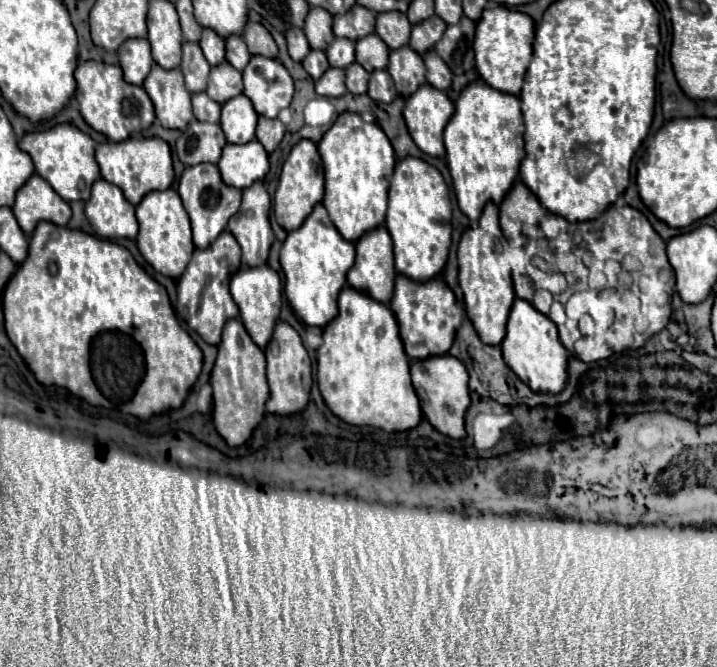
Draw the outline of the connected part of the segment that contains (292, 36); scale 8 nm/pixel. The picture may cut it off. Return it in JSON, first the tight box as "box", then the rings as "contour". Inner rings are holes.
{"box":[286,30,310,62],"contour":[[[288,30],[286,40],[288,40],[290,58],[294,62],[302,62],[306,58],[306,54],[310,52],[310,46],[308,46],[308,40],[306,40],[304,32],[302,30]]]}

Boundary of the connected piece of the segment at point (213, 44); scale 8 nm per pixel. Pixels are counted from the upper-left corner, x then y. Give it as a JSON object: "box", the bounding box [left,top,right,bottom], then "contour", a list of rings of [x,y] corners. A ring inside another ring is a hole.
{"box":[198,28,226,66],"contour":[[[204,28],[202,30],[202,38],[200,38],[198,44],[200,44],[200,48],[202,48],[202,52],[204,52],[204,56],[206,56],[210,66],[218,66],[218,64],[224,62],[224,48],[226,48],[226,44],[214,30]]]}

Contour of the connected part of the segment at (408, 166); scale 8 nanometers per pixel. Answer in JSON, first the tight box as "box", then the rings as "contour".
{"box":[386,158,450,282],"contour":[[[420,158],[400,160],[392,176],[386,214],[386,228],[394,242],[394,264],[400,274],[414,282],[426,282],[442,272],[450,248],[450,218],[450,196],[442,174]]]}

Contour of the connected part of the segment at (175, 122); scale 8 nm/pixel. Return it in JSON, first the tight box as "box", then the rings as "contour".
{"box":[144,64,192,130],"contour":[[[158,64],[152,66],[144,80],[144,90],[156,108],[156,118],[164,128],[184,130],[192,120],[190,92],[184,86],[184,76],[178,68],[164,70]]]}

